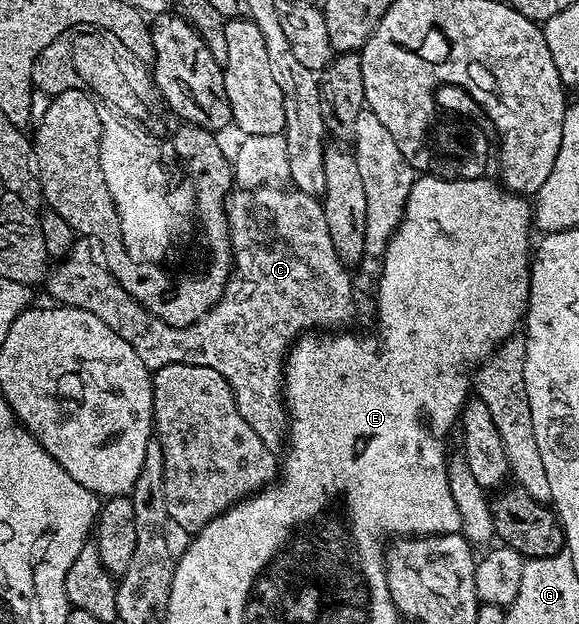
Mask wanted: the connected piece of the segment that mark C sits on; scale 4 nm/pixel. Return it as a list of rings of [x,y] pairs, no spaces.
[[[294,187],[239,189],[230,194],[229,205],[232,210],[235,208],[235,215],[233,211],[234,269],[231,276],[227,278],[227,292],[206,315],[197,319],[197,323],[193,323],[189,327],[181,327],[180,329],[169,327],[169,323],[161,323],[161,319],[157,319],[149,311],[145,311],[145,307],[141,307],[133,299],[117,295],[113,291],[111,280],[106,277],[106,270],[102,270],[97,264],[93,264],[91,257],[81,251],[71,251],[71,254],[56,269],[54,266],[48,272],[45,278],[45,290],[47,289],[48,295],[55,300],[52,302],[68,309],[84,309],[93,315],[97,315],[105,323],[109,323],[109,327],[113,327],[113,331],[117,331],[117,335],[121,335],[121,339],[125,339],[125,343],[129,343],[129,347],[133,347],[133,351],[137,351],[137,355],[141,355],[141,363],[145,363],[147,369],[154,371],[161,367],[169,367],[173,363],[189,363],[197,367],[213,367],[213,371],[221,371],[221,375],[229,383],[231,390],[235,392],[235,406],[241,411],[241,419],[245,419],[245,423],[249,423],[249,427],[253,427],[253,431],[257,431],[257,439],[261,439],[272,451],[275,451],[278,450],[279,444],[281,444],[280,446],[284,444],[285,430],[289,425],[289,414],[285,408],[285,398],[283,396],[283,370],[287,354],[291,352],[291,346],[308,331],[318,330],[315,329],[318,325],[345,324],[355,313],[355,293],[351,290],[351,277],[347,274],[347,269],[343,266],[338,251],[335,250],[336,238],[329,235],[329,227],[325,223],[323,202],[319,197],[310,197],[308,193],[302,193],[301,190]]]

